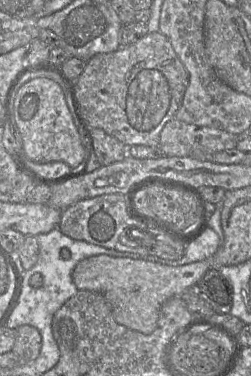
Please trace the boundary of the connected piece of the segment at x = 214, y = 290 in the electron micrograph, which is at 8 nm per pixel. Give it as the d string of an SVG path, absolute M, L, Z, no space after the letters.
M211 267L197 282L197 289L209 302L216 314L230 313L233 305L233 289L220 267Z

